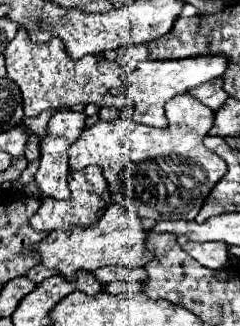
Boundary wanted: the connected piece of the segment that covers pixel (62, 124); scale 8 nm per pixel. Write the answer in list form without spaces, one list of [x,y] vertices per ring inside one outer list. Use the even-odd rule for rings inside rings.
[[[67,110],[67,112],[55,112],[49,120],[47,126],[47,136],[41,142],[41,158],[39,158],[39,170],[35,174],[35,182],[39,184],[41,196],[49,196],[49,198],[69,198],[69,188],[67,188],[67,174],[69,174],[69,146],[81,136],[81,132],[85,130],[85,118],[87,114],[75,112],[75,110]]]

